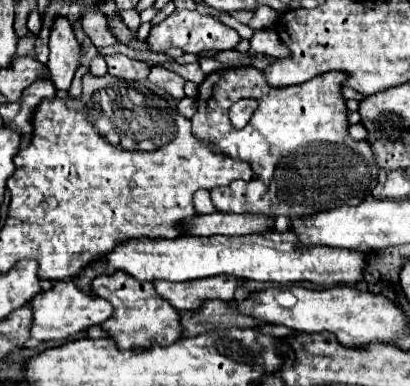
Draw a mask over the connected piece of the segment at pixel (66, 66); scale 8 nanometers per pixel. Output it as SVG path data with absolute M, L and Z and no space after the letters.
M56 17L50 29L50 59L46 67L58 89L70 89L72 77L78 69L78 51L80 47L70 21Z

